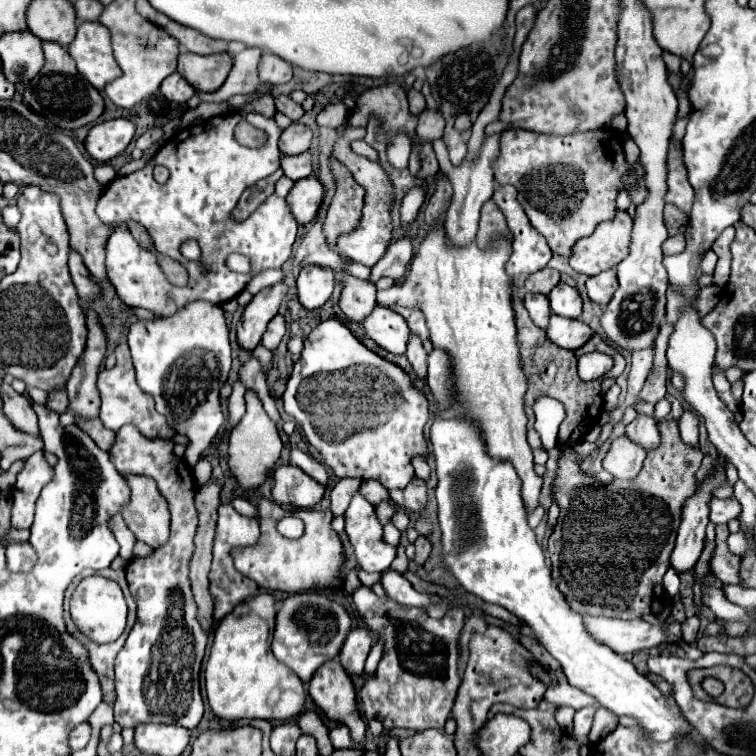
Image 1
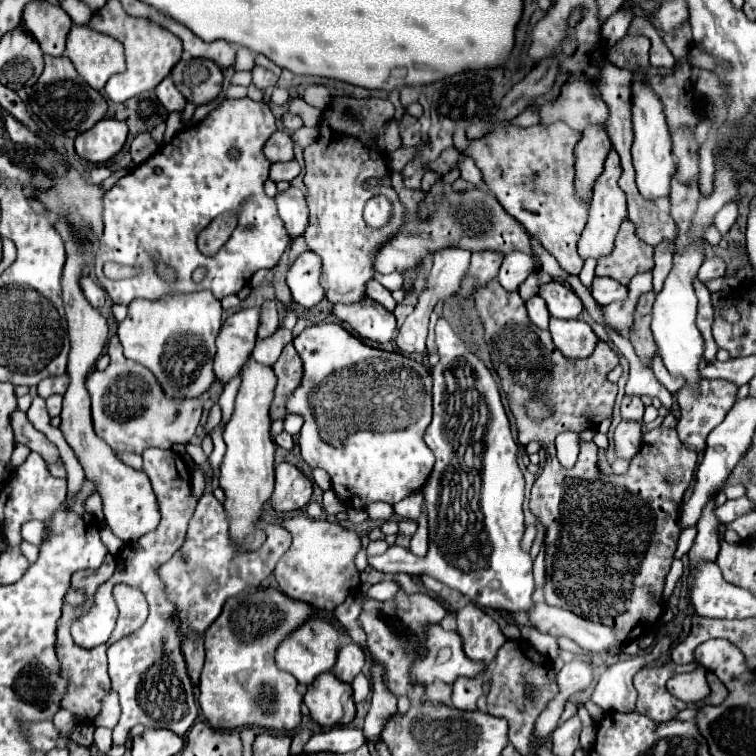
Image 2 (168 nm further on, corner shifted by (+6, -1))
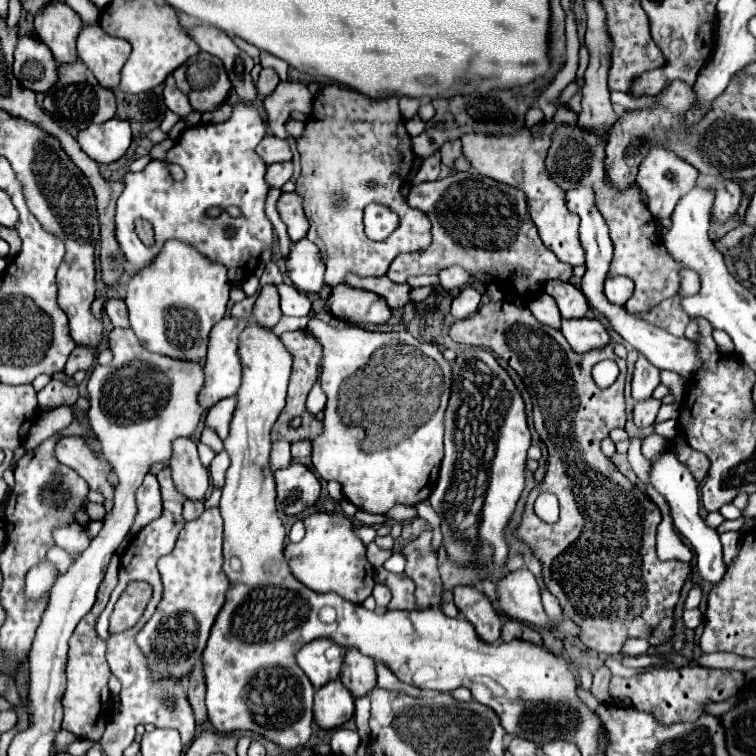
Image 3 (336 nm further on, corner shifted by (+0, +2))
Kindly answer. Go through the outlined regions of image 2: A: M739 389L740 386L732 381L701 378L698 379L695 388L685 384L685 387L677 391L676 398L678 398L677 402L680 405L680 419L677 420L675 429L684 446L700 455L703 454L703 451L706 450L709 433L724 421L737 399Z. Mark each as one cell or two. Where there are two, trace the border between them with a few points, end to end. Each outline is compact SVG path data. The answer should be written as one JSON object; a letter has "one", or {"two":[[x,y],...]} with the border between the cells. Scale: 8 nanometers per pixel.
{"A":"one"}

